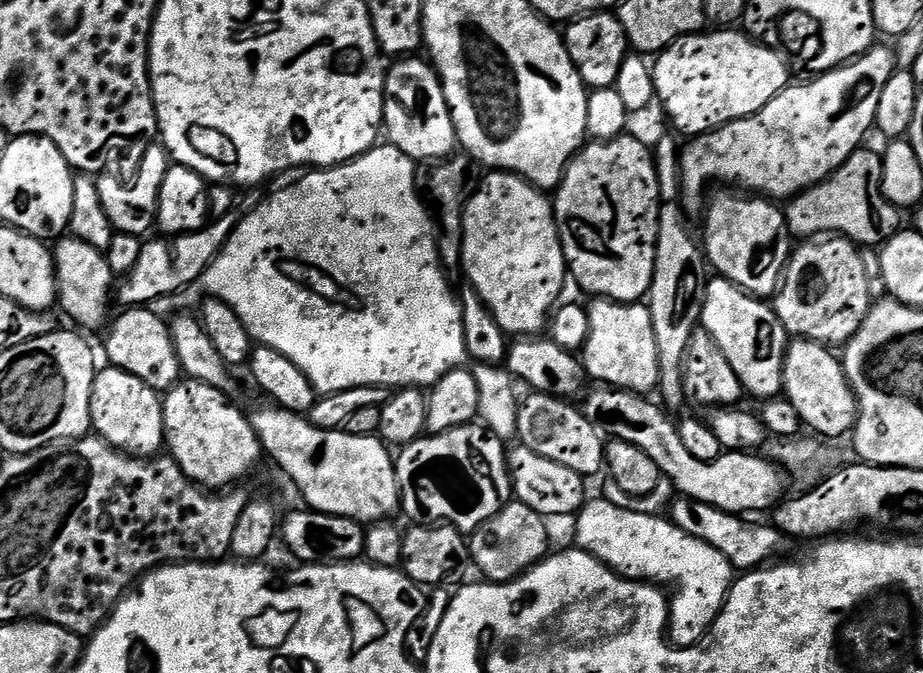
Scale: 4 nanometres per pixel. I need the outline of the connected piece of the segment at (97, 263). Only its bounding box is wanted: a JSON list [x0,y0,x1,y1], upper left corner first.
[55,238,114,329]

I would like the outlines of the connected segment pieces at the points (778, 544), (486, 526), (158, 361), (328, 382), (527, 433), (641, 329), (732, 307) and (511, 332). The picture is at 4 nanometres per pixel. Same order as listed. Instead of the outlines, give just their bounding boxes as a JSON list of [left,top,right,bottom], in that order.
[[670,498,793,574],[469,502,549,584],[104,306,182,393],[199,142,469,393],[516,394,606,478],[582,299,660,394],[703,279,790,402],[462,170,566,338]]

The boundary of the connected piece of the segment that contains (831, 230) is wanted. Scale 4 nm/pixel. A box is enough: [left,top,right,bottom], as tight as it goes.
[784,146,901,246]

